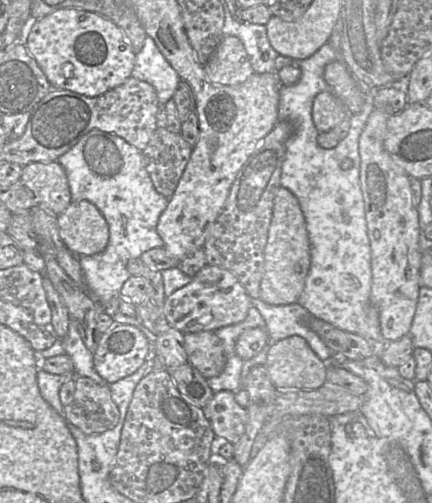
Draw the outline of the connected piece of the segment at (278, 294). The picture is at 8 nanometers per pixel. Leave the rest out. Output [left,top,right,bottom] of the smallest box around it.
[259,188,310,305]

